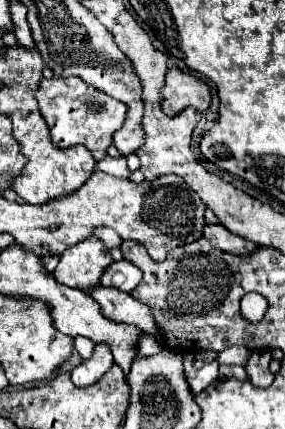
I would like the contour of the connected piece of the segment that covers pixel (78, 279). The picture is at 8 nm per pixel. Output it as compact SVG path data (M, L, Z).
M86 238L80 244L74 244L62 252L60 262L52 276L56 282L78 288L78 290L92 290L98 286L104 268L112 262L110 250L104 246L100 238Z

